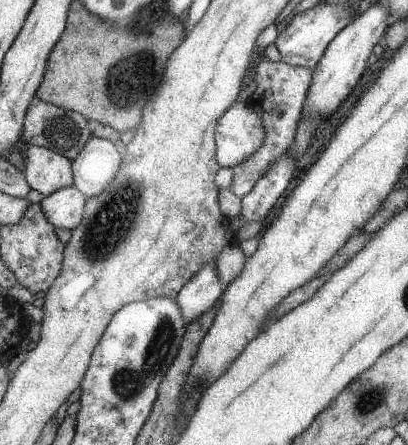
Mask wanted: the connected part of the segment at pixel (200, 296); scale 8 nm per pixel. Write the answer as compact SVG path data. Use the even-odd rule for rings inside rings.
M212 258L209 264L205 264L183 287L178 291L175 301L179 304L184 323L191 324L202 316L206 311L215 306L224 292L224 285L220 282L216 272L215 262L217 258Z

